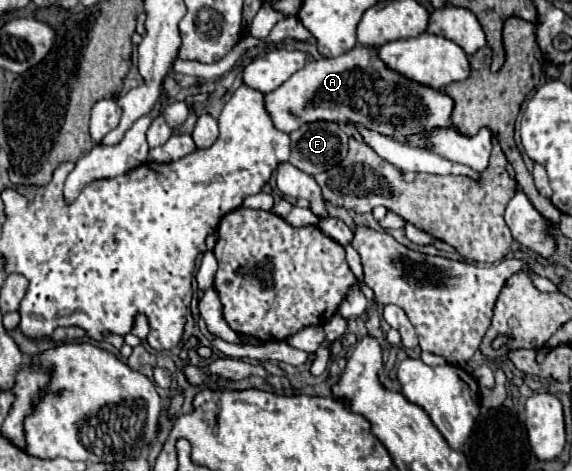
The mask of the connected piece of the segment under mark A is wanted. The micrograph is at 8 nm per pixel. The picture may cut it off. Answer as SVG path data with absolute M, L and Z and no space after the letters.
M363 45L335 59L309 61L281 87L267 93L263 101L273 125L283 133L291 133L303 123L313 121L349 121L363 123L399 141L427 127L451 127L449 117L453 111L451 97L415 81L407 81L383 65L375 53Z

